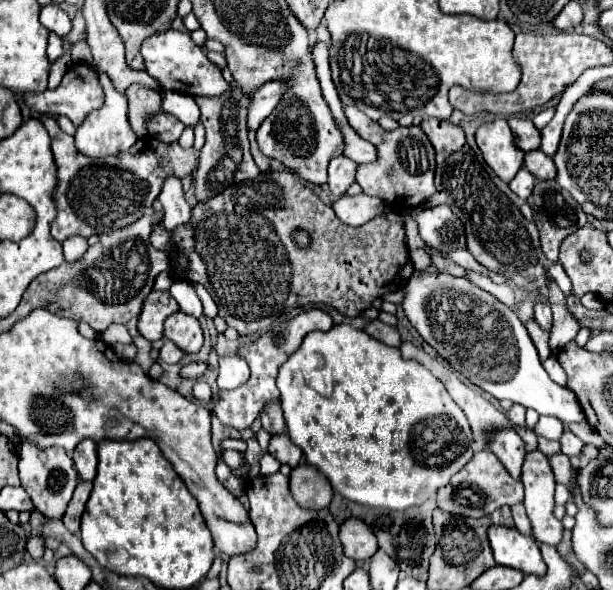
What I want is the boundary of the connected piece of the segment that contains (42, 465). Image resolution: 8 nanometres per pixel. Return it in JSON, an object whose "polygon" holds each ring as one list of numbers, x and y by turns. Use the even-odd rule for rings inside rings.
{"polygon":[[21,442,19,474,21,474,21,486,31,496,35,510,39,510,47,518,63,518,67,504,71,500,71,494,79,482,79,474,73,466,71,456,67,456,67,452,61,448,41,450,29,442]]}

